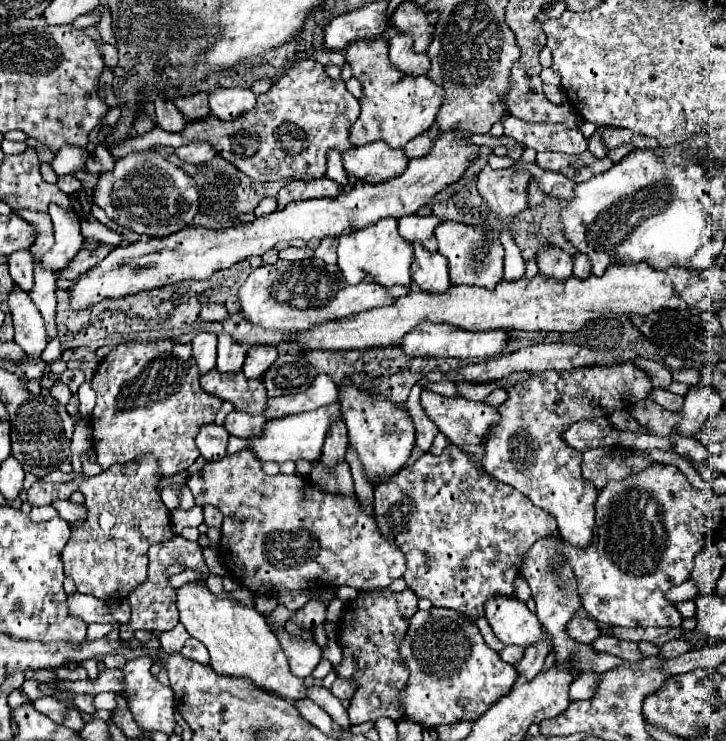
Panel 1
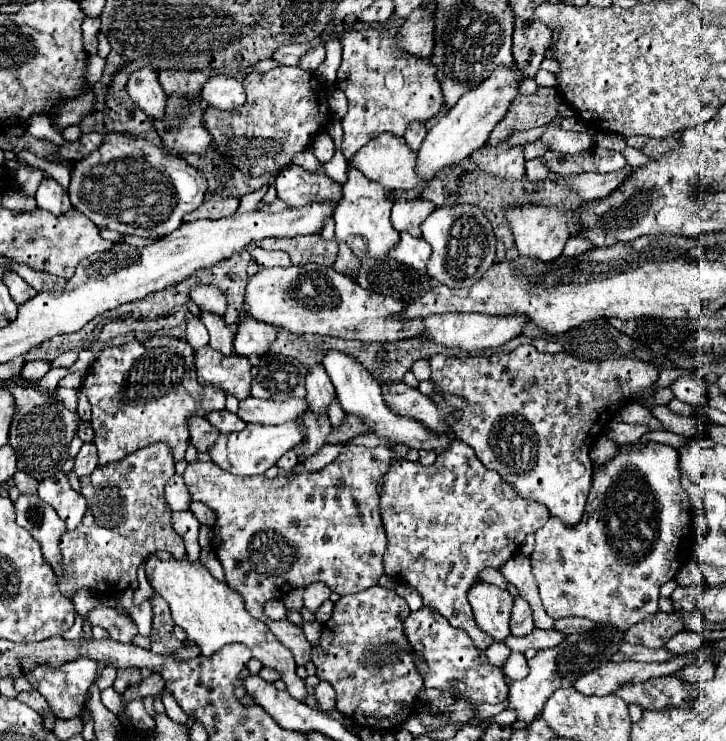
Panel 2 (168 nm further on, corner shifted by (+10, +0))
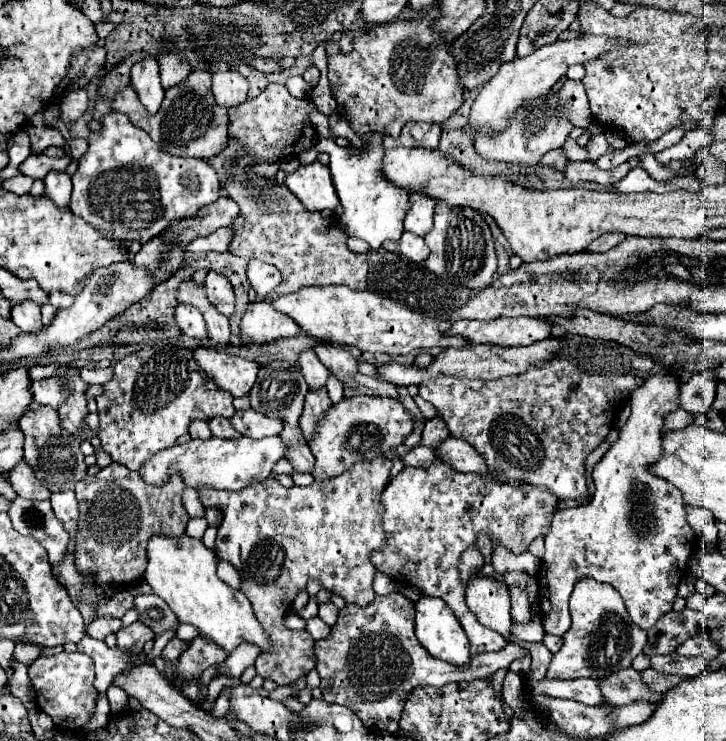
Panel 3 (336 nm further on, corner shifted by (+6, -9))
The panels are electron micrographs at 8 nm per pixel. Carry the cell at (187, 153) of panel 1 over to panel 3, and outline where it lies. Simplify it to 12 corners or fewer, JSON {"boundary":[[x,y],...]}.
{"boundary":[[191,69],[151,115],[133,87],[113,111],[177,157],[209,159],[229,141],[211,73]]}

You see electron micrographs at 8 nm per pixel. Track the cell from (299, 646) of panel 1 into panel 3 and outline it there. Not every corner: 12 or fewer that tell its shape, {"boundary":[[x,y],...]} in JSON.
{"boundary":[[387,457],[307,487],[197,489],[269,637],[263,679],[316,667],[283,625],[319,579],[375,599]]}

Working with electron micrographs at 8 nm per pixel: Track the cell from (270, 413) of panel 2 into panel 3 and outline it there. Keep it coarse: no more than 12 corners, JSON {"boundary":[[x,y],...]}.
{"boundary":[[253,409],[237,411],[231,425],[245,437],[279,435],[283,425]]}

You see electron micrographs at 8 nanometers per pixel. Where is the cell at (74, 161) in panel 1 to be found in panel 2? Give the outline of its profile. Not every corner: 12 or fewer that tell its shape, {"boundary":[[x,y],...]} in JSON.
{"boundary":[[31,116],[27,132],[55,146],[65,142],[47,116]]}

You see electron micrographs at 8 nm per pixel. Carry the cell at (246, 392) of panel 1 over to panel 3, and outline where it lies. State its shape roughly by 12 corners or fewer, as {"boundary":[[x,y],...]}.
{"boundary":[[197,347],[193,359],[223,391],[249,395],[255,361]]}

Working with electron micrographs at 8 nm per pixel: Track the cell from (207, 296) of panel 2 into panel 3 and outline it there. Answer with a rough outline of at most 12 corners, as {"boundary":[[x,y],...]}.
{"boundary":[[217,271],[205,279],[207,297],[231,317],[235,299],[229,279]]}

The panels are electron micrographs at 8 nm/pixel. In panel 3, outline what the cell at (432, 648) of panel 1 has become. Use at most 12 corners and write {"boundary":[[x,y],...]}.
{"boundary":[[437,597],[415,603],[415,635],[437,659],[463,667],[469,641]]}

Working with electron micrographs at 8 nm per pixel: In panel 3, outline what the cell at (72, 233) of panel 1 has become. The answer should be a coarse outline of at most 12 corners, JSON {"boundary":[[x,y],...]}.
{"boundary":[[65,171],[45,175],[45,195],[61,209],[69,205],[71,177]]}

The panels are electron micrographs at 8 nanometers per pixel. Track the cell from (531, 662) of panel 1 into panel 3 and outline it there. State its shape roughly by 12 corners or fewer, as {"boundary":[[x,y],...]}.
{"boundary":[[511,585],[511,615],[529,623],[529,599],[523,587]]}

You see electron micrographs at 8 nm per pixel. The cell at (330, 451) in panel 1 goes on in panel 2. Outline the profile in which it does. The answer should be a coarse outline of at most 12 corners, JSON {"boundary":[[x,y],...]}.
{"boundary":[[323,366],[309,370],[311,412],[327,414],[335,388]]}

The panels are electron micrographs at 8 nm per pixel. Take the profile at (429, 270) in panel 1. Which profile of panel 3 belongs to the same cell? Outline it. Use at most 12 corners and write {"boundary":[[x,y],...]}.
{"boundary":[[403,231],[397,241],[401,255],[423,261],[429,247],[423,237]]}

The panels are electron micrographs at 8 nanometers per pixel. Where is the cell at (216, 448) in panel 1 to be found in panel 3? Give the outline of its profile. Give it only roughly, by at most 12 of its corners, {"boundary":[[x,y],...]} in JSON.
{"boundary":[[193,421],[189,435],[193,439],[209,439],[207,421]]}

